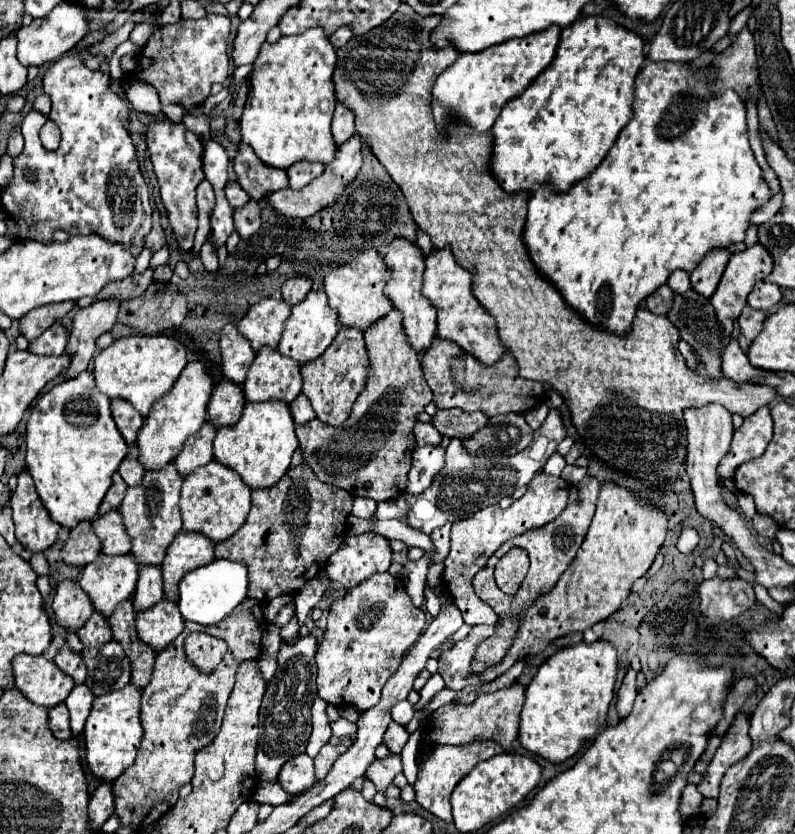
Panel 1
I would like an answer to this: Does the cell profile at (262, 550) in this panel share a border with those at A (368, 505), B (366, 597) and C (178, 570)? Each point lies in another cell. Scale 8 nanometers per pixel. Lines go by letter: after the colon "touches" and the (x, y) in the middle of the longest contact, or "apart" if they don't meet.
A: touches (351, 505)
B: apart
C: touches (213, 551)

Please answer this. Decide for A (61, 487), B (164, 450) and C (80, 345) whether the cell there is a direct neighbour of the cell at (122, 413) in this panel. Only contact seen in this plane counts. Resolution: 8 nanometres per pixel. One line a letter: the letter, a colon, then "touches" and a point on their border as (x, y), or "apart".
A: touches (116, 424)
B: touches (139, 429)
C: apart

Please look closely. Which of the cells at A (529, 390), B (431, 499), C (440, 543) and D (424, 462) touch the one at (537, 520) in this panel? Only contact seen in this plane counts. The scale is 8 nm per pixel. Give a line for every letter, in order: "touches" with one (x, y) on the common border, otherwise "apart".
A: apart
B: touches (473, 512)
C: touches (449, 542)
D: apart

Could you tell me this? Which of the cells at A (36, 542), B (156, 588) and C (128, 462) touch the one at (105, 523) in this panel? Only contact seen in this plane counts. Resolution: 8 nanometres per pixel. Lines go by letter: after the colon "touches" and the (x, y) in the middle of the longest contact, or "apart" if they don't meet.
A: apart
B: apart
C: apart

